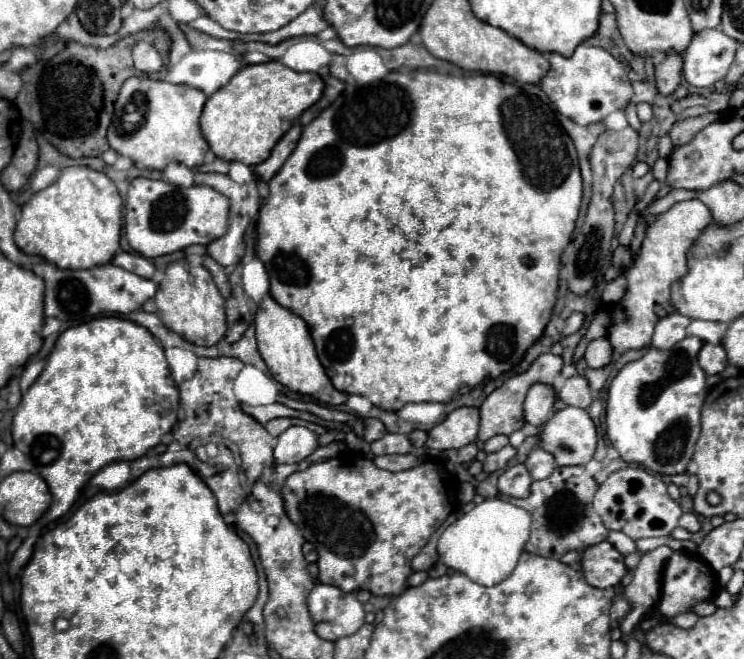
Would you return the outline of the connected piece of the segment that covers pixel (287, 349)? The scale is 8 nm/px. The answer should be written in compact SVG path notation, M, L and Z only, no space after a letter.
M267 294L259 302L259 310L255 314L255 328L257 328L259 354L265 360L271 376L279 384L287 386L293 392L309 394L309 396L313 396L319 402L329 404L329 406L339 406L339 404L343 404L347 400L347 394L335 390L333 384L329 382L329 378L327 378L327 374L325 374L325 370L323 370L323 366L321 366L321 362L317 358L309 328L297 314L293 314L287 308L283 308L281 304L277 304Z

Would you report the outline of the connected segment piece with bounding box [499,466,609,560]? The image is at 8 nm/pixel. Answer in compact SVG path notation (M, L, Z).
M561 466L549 478L533 482L529 498L523 498L523 500L505 498L505 496L499 496L499 498L509 500L515 506L521 506L531 512L533 526L531 526L531 538L525 544L525 550L545 558L559 560L569 550L585 550L593 544L607 540L609 530L603 526L599 514L591 506L591 500L597 488L599 488L597 482L585 472L583 466Z

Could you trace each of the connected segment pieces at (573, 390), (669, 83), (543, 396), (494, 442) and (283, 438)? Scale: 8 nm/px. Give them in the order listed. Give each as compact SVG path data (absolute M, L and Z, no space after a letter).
M573 376L565 380L563 388L559 390L559 400L567 406L577 406L577 408L589 408L593 402L593 392L583 376Z
M669 50L663 60L655 66L655 84L661 94L671 94L681 82L681 54Z
M533 384L529 388L525 404L523 404L525 422L529 422L533 426L543 426L551 418L553 406L555 406L553 388L545 386L545 384Z
M493 436L493 438L489 438L487 442L485 442L485 452L487 454L491 454L491 452L497 452L497 450L501 450L503 446L507 446L509 444L509 438L507 436Z
M291 426L277 440L279 440L275 446L277 464L301 462L317 448L317 436L305 426Z

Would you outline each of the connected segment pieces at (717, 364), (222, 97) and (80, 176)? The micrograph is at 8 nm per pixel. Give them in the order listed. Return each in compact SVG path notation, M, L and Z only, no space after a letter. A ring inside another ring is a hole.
M709 342L703 344L703 348L699 350L699 366L705 370L707 376L723 372L727 366L727 356L723 346L709 344Z
M277 60L243 66L203 106L201 132L217 158L257 166L269 158L271 148L293 126L293 120L321 98L323 86L319 74L301 74Z
M89 166L63 168L57 182L35 192L23 206L21 220L15 228L15 244L25 254L43 256L63 270L107 264L119 250L123 226L121 206L123 200L115 184L103 172Z

